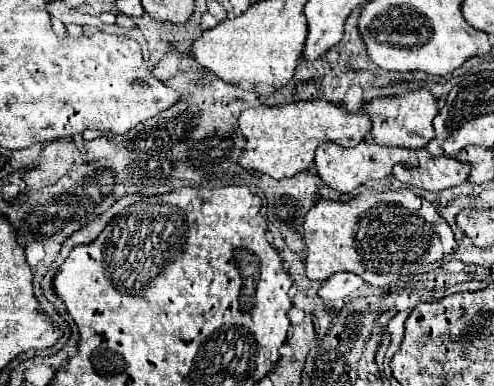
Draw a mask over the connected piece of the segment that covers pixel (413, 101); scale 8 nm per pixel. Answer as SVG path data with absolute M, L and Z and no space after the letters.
M426 88L406 92L396 98L372 98L362 104L362 110L372 122L372 128L366 136L368 142L374 140L376 144L382 146L402 146L416 150L426 146L426 142L430 142L430 138L434 136L432 120L434 114L438 112L438 106L436 106L436 98Z

